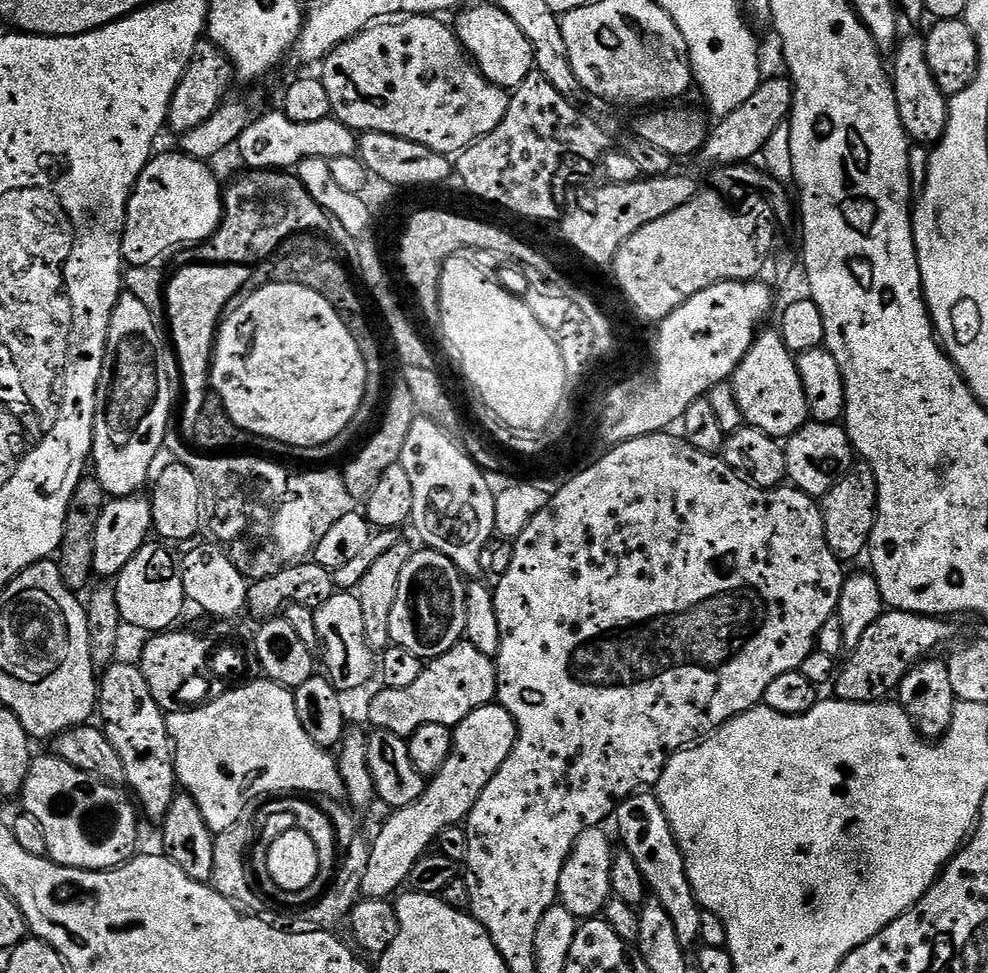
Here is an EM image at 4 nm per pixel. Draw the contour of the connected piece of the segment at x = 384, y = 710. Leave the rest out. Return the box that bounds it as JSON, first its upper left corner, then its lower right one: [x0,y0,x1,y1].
[368,642,496,738]

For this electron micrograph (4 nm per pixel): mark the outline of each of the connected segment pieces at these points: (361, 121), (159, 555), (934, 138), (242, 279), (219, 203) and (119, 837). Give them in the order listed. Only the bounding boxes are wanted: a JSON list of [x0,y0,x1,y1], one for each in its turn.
[[322,14,509,157],[114,542,186,634],[890,35,949,146],[166,264,252,416],[120,151,224,265],[22,754,138,872]]

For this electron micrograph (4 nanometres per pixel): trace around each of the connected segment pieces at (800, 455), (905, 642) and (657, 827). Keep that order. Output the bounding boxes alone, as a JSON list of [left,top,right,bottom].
[[784,423,854,498],[834,610,952,702],[614,792,702,948]]

